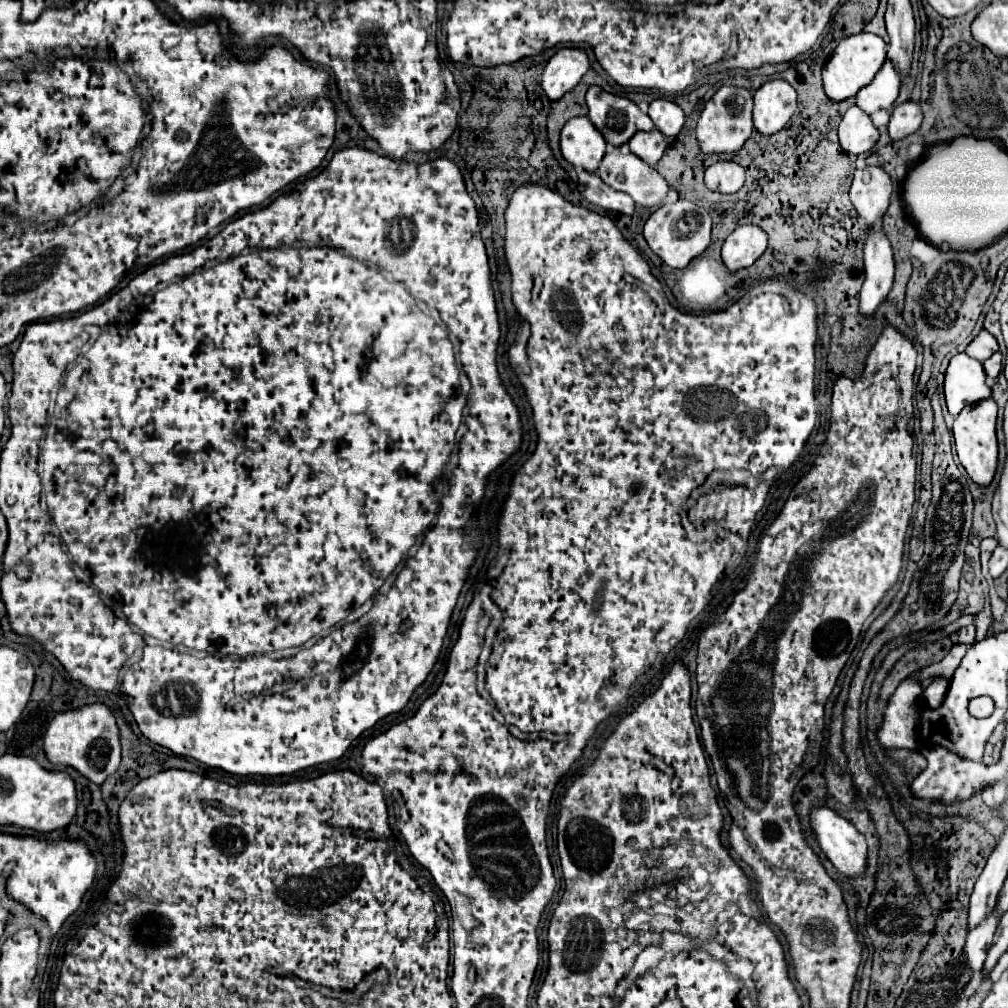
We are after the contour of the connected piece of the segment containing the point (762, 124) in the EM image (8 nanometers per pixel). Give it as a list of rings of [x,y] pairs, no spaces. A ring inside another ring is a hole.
[[[770,80],[754,94],[754,130],[764,136],[780,132],[796,112],[796,90],[786,80]]]

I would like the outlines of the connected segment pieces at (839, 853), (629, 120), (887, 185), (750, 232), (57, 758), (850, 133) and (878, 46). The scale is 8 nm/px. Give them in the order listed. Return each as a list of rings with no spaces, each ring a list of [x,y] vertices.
[[[814,808],[812,830],[828,860],[846,876],[862,876],[868,864],[866,838],[830,808]]]
[[[600,86],[588,88],[586,104],[590,108],[588,118],[606,138],[608,146],[622,146],[636,132],[654,130],[650,116],[642,114],[632,100],[608,94]]]
[[[858,166],[854,172],[850,200],[864,228],[878,226],[892,194],[892,180],[880,166]]]
[[[758,226],[736,228],[722,246],[722,260],[728,270],[736,272],[740,268],[752,266],[766,250],[768,236]]]
[[[104,704],[56,714],[44,736],[44,752],[54,766],[74,768],[84,778],[100,786],[118,770],[120,764],[120,738],[114,714]]]
[[[852,106],[852,108],[848,108],[848,112],[844,114],[844,118],[840,122],[838,136],[840,136],[840,144],[846,152],[860,154],[860,152],[874,148],[874,144],[880,138],[880,132],[862,108]]]
[[[860,32],[860,34],[854,34],[854,36],[842,38],[840,44],[836,46],[832,58],[828,60],[828,64],[822,68],[826,96],[832,102],[842,102],[850,96],[856,96],[856,92],[860,88],[864,88],[870,80],[874,80],[874,76],[878,74],[878,68],[882,68],[884,60],[886,60],[886,44],[880,36]]]

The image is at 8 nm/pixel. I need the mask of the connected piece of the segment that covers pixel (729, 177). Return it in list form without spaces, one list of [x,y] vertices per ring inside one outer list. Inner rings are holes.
[[[718,162],[706,170],[706,186],[712,192],[734,194],[744,184],[744,168],[734,162]]]

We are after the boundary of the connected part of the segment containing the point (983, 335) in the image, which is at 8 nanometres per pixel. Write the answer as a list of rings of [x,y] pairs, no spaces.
[[[980,330],[980,334],[968,344],[968,348],[964,350],[970,358],[976,358],[980,362],[984,362],[986,358],[990,358],[994,352],[998,352],[998,342],[996,338],[986,332],[986,330]]]

